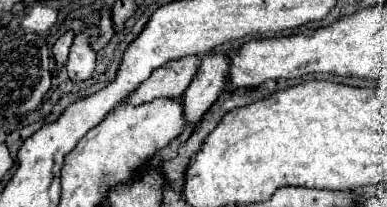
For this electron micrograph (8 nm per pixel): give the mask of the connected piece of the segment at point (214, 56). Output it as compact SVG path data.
M210 52L202 58L194 82L182 94L182 98L186 98L186 118L190 118L192 126L200 122L202 114L218 100L220 92L230 86L230 80L226 78L228 70L230 56L224 52Z

